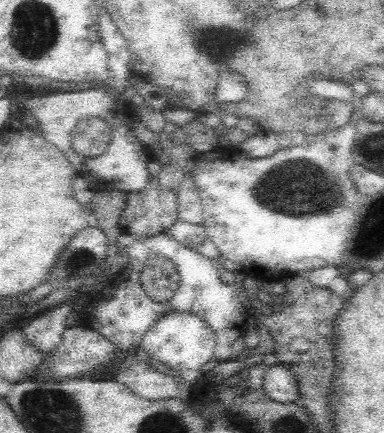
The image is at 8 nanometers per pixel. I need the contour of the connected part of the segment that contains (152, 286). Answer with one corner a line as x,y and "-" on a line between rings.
153,254
143,266
140,280
146,294
159,303
167,303
179,285
179,272
166,257

